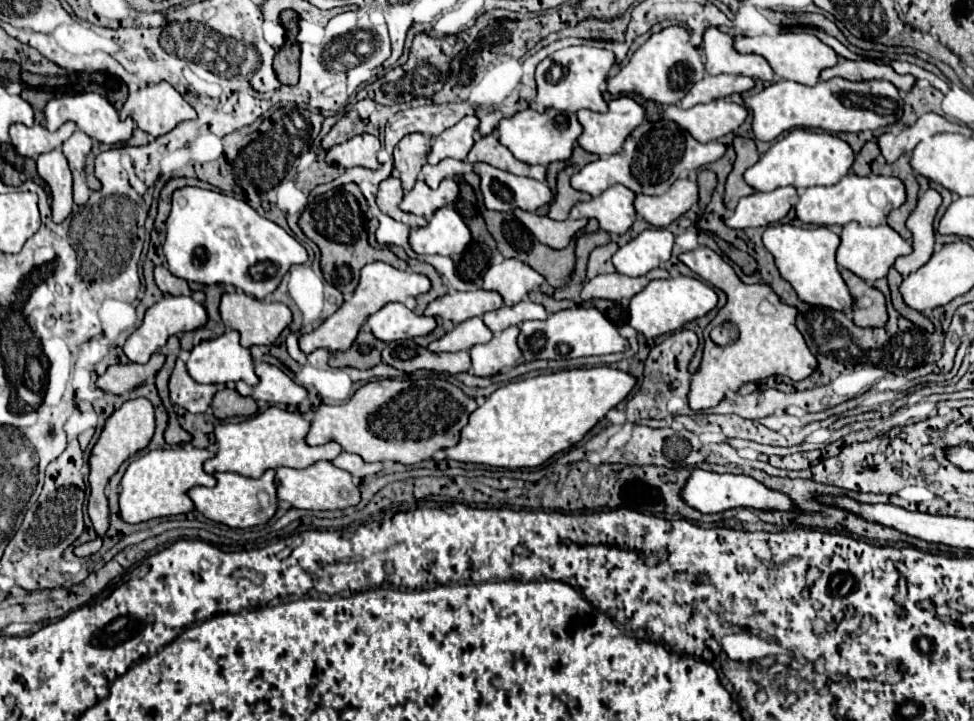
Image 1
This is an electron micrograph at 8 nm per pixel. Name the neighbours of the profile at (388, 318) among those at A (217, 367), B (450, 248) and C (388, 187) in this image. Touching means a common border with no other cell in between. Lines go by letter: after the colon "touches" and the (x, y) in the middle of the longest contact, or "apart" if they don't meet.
A: apart
B: apart
C: apart

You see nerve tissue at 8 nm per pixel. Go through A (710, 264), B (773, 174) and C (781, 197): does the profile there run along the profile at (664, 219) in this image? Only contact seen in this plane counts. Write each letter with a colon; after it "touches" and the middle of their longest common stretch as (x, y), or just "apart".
A: apart
B: apart
C: apart

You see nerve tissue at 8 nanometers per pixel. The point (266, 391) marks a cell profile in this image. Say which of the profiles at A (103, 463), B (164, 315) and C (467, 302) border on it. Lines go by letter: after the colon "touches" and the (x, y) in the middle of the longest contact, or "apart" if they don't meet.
A: apart
B: apart
C: apart

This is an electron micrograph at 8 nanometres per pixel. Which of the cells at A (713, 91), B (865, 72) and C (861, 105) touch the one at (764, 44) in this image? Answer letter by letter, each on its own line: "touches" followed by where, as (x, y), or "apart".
A: apart
B: touches (828, 67)
C: touches (798, 82)

